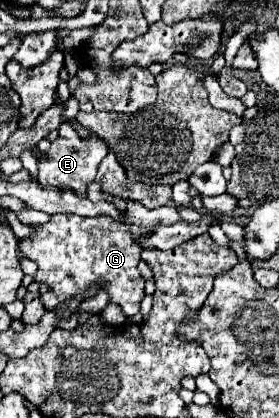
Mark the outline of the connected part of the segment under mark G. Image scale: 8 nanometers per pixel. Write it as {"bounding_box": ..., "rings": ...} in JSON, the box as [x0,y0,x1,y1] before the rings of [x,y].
{"bounding_box":[21,214,155,320],"rings":[[[53,214],[47,224],[39,224],[37,228],[39,234],[21,240],[21,250],[39,266],[33,280],[41,284],[45,308],[55,310],[59,302],[75,298],[75,304],[71,304],[67,316],[63,318],[67,320],[79,308],[81,294],[87,290],[87,286],[97,284],[101,278],[101,288],[109,292],[111,302],[123,308],[125,316],[135,316],[141,310],[145,280],[141,278],[137,264],[143,248],[135,242],[135,236],[151,234],[155,228],[129,226],[111,216],[81,218],[75,214]]]}

